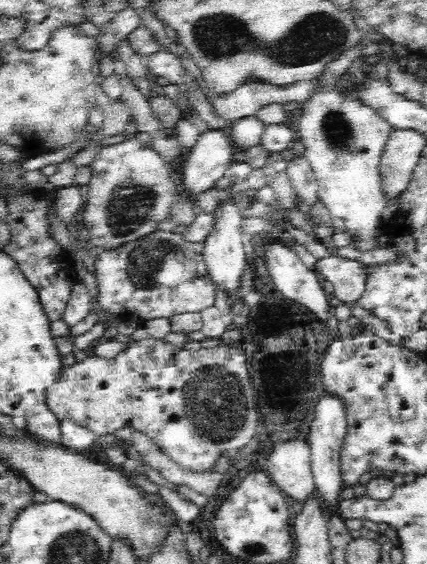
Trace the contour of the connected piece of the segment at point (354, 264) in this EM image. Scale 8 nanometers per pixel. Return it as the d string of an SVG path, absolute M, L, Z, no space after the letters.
M329 256L317 260L313 268L322 280L333 284L334 303L345 302L351 305L363 294L365 285L363 263L355 259Z

